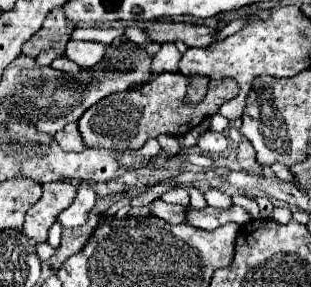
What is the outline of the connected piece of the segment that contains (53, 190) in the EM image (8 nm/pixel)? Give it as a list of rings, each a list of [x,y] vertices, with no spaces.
[[[54,181],[42,185],[40,201],[26,213],[24,221],[24,235],[44,243],[48,237],[50,225],[56,221],[60,211],[64,211],[76,195],[76,187],[70,181]]]

